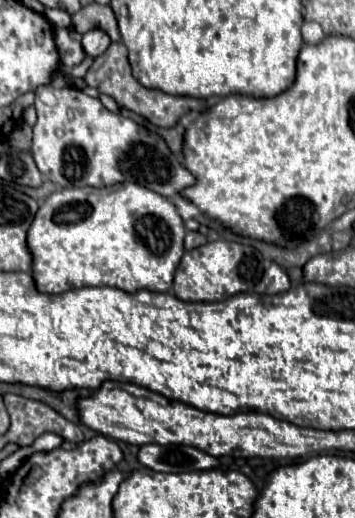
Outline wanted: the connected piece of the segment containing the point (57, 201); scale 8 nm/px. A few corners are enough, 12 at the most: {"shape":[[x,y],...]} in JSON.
{"shape":[[137,183],[67,187],[27,245],[41,293],[165,293],[175,205]]}

